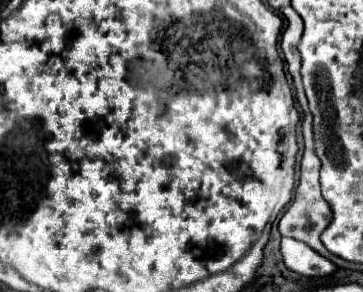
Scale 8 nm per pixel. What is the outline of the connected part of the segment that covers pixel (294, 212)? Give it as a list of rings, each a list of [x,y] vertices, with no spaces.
[[[300,163],[300,183],[298,183],[298,189],[296,189],[296,195],[294,195],[290,207],[286,209],[286,213],[282,215],[282,219],[278,223],[278,229],[280,229],[282,237],[292,237],[296,241],[302,241],[302,243],[310,245],[314,251],[318,251],[320,255],[324,255],[326,259],[332,259],[332,253],[326,251],[326,247],[320,241],[320,233],[332,221],[332,209],[320,193],[318,177],[320,177],[320,163]]]

